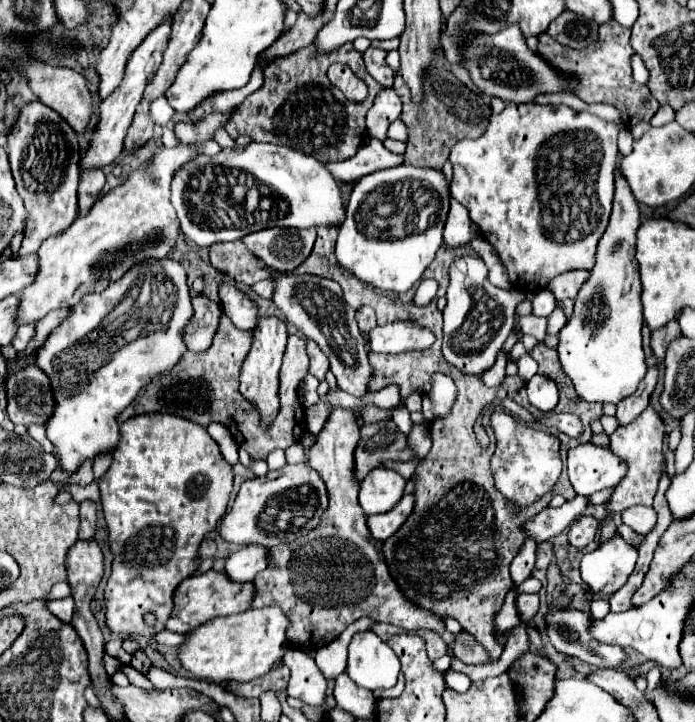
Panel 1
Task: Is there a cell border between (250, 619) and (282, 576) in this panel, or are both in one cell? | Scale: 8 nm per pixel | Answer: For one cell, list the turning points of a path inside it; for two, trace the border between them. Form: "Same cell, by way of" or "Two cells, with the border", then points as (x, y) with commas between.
Two cells, with the border (252, 607), (262, 608), (273, 605), (279, 606), (279, 608), (283, 610), (283, 612), (291, 619), (291, 625), (287, 630), (288, 647)

